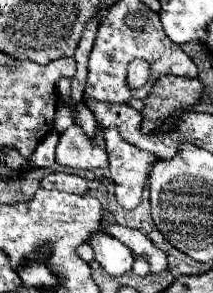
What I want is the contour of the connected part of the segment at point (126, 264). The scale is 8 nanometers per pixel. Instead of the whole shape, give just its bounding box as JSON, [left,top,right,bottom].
[87,231,135,275]

